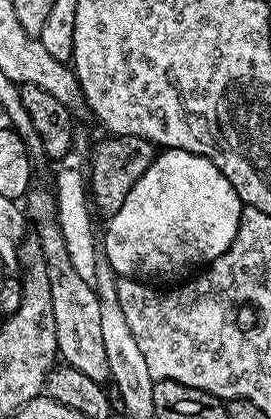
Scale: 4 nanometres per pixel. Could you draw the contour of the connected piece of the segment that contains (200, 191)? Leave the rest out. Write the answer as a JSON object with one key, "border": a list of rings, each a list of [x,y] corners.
{"border":[[[167,148],[159,151],[152,166],[148,166],[141,178],[126,189],[126,197],[117,212],[109,217],[110,225],[100,244],[118,278],[143,282],[182,282],[220,258],[220,254],[232,246],[243,207],[232,182],[224,178],[222,171],[211,160],[185,152],[182,148]]]}

